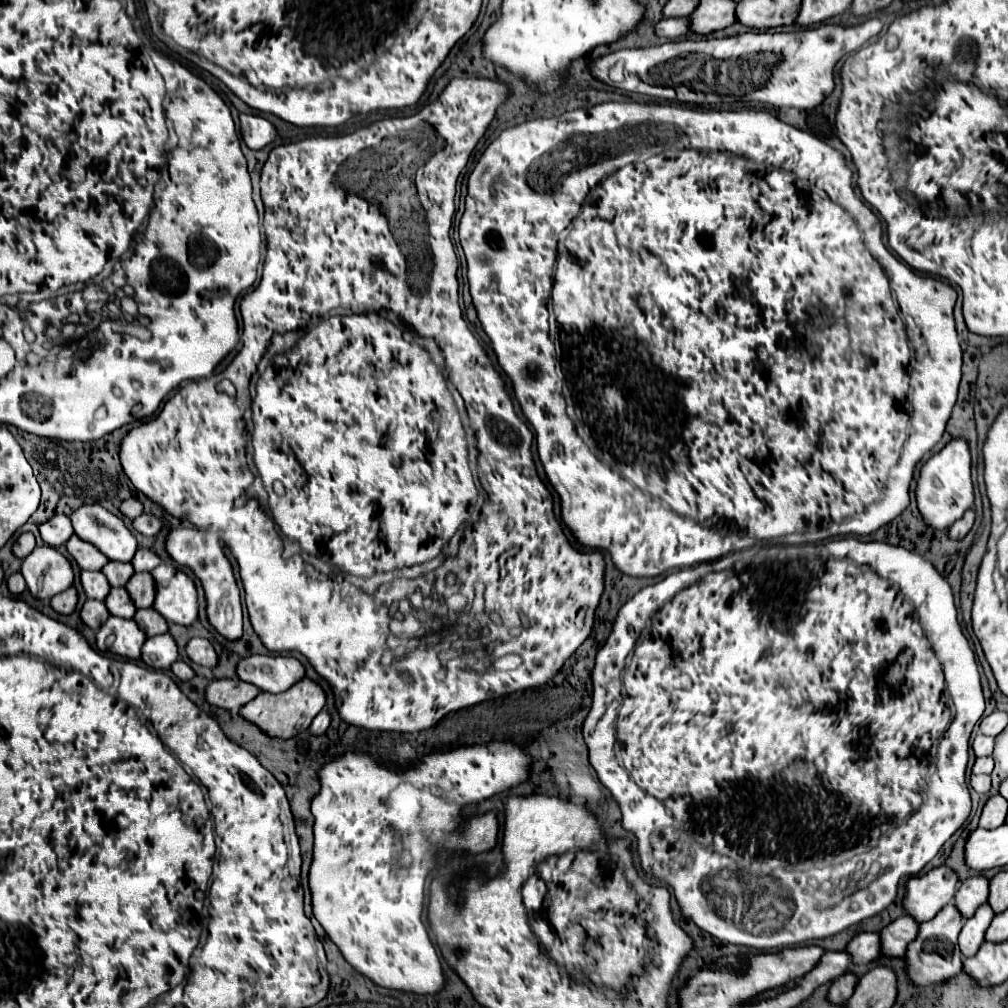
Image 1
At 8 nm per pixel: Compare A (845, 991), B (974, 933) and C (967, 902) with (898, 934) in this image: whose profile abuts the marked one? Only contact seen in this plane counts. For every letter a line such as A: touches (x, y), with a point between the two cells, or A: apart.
A: apart
B: apart
C: apart

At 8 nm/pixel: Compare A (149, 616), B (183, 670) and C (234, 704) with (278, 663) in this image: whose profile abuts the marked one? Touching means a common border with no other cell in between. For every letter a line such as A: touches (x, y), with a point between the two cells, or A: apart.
A: apart
B: apart
C: touches (250, 683)

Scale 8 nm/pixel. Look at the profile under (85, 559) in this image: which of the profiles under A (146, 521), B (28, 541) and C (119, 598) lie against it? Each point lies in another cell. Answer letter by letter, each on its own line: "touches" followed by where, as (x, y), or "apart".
A: apart
B: apart
C: apart

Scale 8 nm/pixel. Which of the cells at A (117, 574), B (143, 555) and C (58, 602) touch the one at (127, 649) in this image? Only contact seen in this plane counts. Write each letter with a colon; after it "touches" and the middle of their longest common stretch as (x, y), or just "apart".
A: apart
B: apart
C: apart

